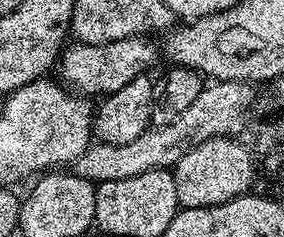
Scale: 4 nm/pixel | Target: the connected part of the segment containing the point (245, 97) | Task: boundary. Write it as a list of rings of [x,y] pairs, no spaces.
[[[211,82],[203,86],[200,97],[196,97],[184,113],[177,115],[168,125],[147,130],[145,135],[136,137],[136,141],[128,141],[128,145],[91,142],[86,152],[72,164],[72,170],[97,185],[104,181],[124,181],[124,177],[136,177],[136,173],[151,171],[153,167],[173,169],[188,148],[221,135],[232,137],[238,133],[236,131],[250,105],[250,91],[252,87],[248,83]]]

